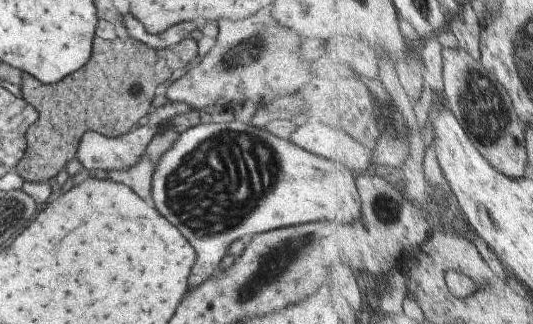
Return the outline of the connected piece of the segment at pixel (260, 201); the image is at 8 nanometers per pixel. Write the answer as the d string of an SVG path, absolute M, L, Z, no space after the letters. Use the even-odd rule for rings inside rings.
M235 119L231 122L226 122L226 123L201 123L197 125L196 127L192 127L187 129L186 131L183 131L182 133L179 134L179 137L177 137L177 141L171 145L171 149L167 151L166 153L163 153L163 157L159 159L159 163L157 163L157 169L155 169L155 173L153 173L152 177L152 186L151 186L151 199L155 201L155 207L157 207L157 211L169 221L169 223L173 223L173 225L177 225L177 229L183 233L183 237L191 243L193 246L193 249L195 249L196 253L196 260L195 263L191 269L191 273L189 275L189 289L187 289L187 293L191 291L191 289L197 289L197 287L201 287L201 283L205 283L207 279L211 279L211 276L216 272L217 267L219 267L219 263L221 263L221 259L225 257L227 254L227 247L231 245L234 241L237 241L238 239L241 239L245 236L254 236L260 233L264 233L270 230L275 230L278 228L283 228L283 227L288 227L288 226L295 226L296 224L305 224L308 222L317 222L318 220L330 220L333 221L334 223L340 223L343 221L345 224L352 224L355 222L358 218L362 218L362 213L364 212L364 199L361 198L361 193L360 193L360 187L357 186L357 179L358 175L356 171L353 171L353 169L349 169L349 167L345 167L343 163L339 165L335 165L335 163L331 163L331 161L327 161L327 159L319 159L317 155L313 155L313 153L309 153L306 150L303 150L297 145L294 145L292 142L289 142L283 138L277 138L275 135L268 133L267 130L263 130L261 128L256 128L253 127L251 124L245 124L240 122L239 120Z

